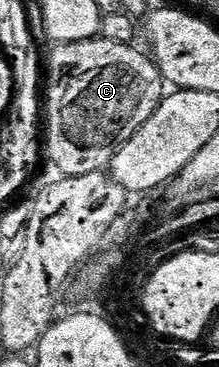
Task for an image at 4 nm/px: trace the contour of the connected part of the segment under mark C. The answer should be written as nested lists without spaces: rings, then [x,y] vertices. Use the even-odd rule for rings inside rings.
[[[104,39],[56,44],[51,53],[51,86],[45,89],[45,153],[60,169],[64,178],[84,177],[106,170],[115,157],[116,148],[123,145],[157,111],[165,96],[165,82],[154,60],[134,44],[122,45]]]

